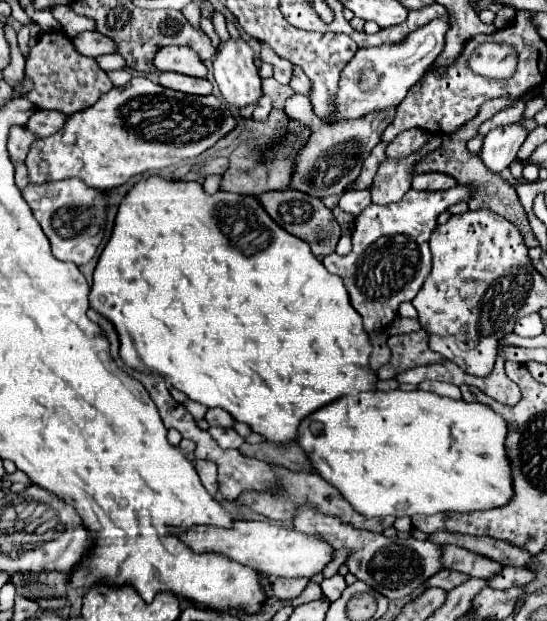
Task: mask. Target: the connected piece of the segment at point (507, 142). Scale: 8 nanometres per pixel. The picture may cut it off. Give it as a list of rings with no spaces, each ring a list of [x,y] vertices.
[[[517,123],[489,131],[485,135],[483,149],[479,151],[479,159],[485,163],[489,171],[501,173],[517,159],[517,151],[525,141],[525,133],[527,131]]]

